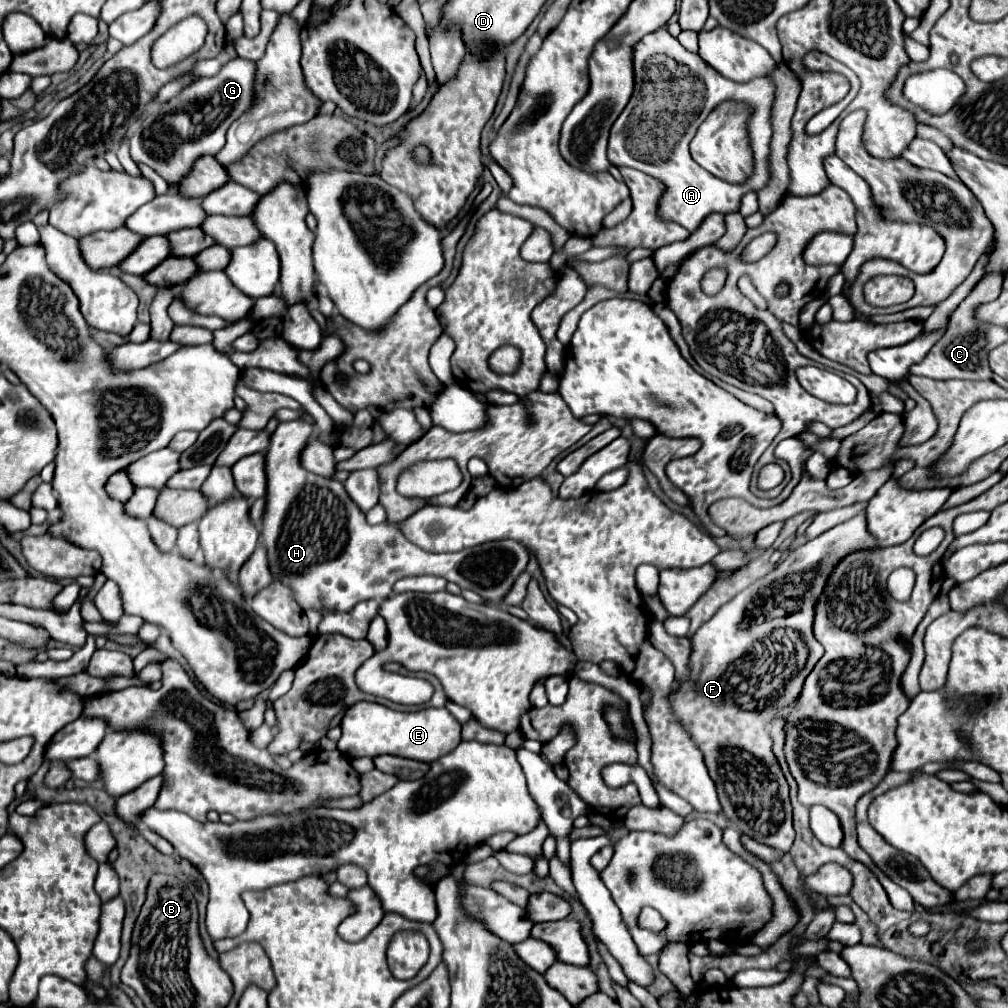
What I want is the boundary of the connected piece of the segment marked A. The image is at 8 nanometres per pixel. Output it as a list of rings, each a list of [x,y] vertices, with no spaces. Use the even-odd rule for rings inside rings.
[[[659,28],[643,36],[633,46],[633,72],[635,90],[611,128],[609,138],[609,160],[613,166],[631,166],[641,170],[665,184],[657,214],[665,220],[677,222],[689,232],[697,230],[705,216],[719,212],[729,214],[739,210],[739,200],[745,192],[761,190],[769,180],[767,156],[771,140],[771,104],[773,104],[773,82],[769,78],[755,78],[751,82],[733,82],[709,68],[705,60],[689,52],[667,28]],[[721,100],[745,100],[753,104],[753,116],[749,116],[749,140],[753,150],[753,174],[743,184],[727,184],[717,180],[711,172],[701,168],[689,152],[689,142],[697,134],[701,120],[713,112]]]

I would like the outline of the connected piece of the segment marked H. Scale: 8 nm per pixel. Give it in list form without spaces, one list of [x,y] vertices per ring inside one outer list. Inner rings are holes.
[[[281,422],[271,434],[265,454],[267,496],[261,518],[261,544],[267,550],[273,580],[287,586],[301,610],[349,612],[363,600],[385,600],[393,584],[405,576],[433,574],[473,590],[489,602],[501,602],[515,578],[525,570],[529,552],[515,540],[499,540],[453,554],[433,554],[403,538],[395,524],[371,526],[351,502],[341,482],[331,482],[299,466],[299,452],[313,436],[307,422]],[[327,518],[335,524],[335,540],[327,550]]]

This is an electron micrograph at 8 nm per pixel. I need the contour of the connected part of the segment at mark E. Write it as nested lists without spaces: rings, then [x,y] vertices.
[[[359,702],[359,704],[353,704],[347,708],[347,712],[341,720],[341,730],[343,730],[343,734],[337,742],[337,746],[349,758],[357,758],[357,756],[373,758],[379,754],[397,754],[397,756],[405,756],[405,758],[413,758],[413,760],[421,760],[421,762],[433,762],[433,760],[449,754],[461,742],[461,724],[447,712],[447,708],[429,708],[429,710],[421,710],[421,712],[397,712],[397,710],[391,710],[377,702]]]

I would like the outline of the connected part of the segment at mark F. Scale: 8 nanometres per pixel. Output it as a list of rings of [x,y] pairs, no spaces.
[[[859,514],[809,540],[807,544],[795,548],[785,562],[781,562],[765,578],[753,582],[749,588],[739,592],[731,602],[721,606],[719,612],[691,636],[693,654],[689,656],[689,668],[695,668],[691,668],[687,682],[681,682],[669,694],[673,714],[679,718],[681,726],[689,732],[691,740],[705,756],[705,766],[709,770],[711,780],[717,786],[723,814],[729,820],[733,820],[739,832],[751,836],[761,844],[779,848],[781,852],[789,852],[795,838],[795,830],[791,824],[789,786],[771,752],[767,720],[777,716],[777,710],[781,706],[789,706],[799,696],[803,680],[809,676],[813,666],[823,656],[823,646],[815,640],[811,624],[813,606],[833,566],[853,550],[875,546],[877,542],[867,534],[865,516]]]

